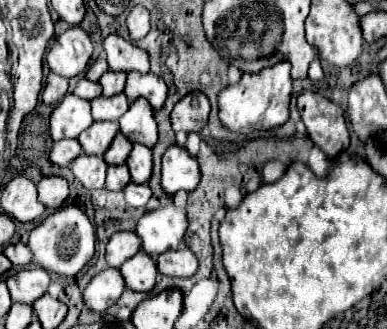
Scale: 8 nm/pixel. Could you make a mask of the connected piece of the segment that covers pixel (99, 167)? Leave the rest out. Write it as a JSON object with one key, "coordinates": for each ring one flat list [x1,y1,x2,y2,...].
{"coordinates":[[84,153,72,161,72,173,86,189,102,189,106,181,106,169,108,165,100,155]]}

